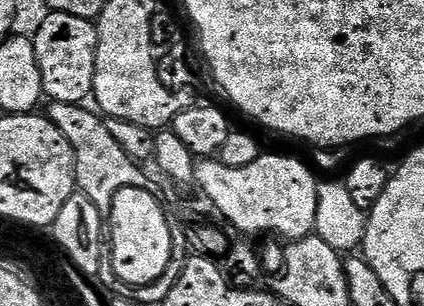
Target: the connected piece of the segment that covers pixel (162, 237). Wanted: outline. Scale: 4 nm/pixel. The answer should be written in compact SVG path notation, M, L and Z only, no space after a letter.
M124 187L112 202L109 221L109 262L114 277L129 288L142 288L162 276L170 262L171 232L168 213L164 212L154 193L141 187Z

